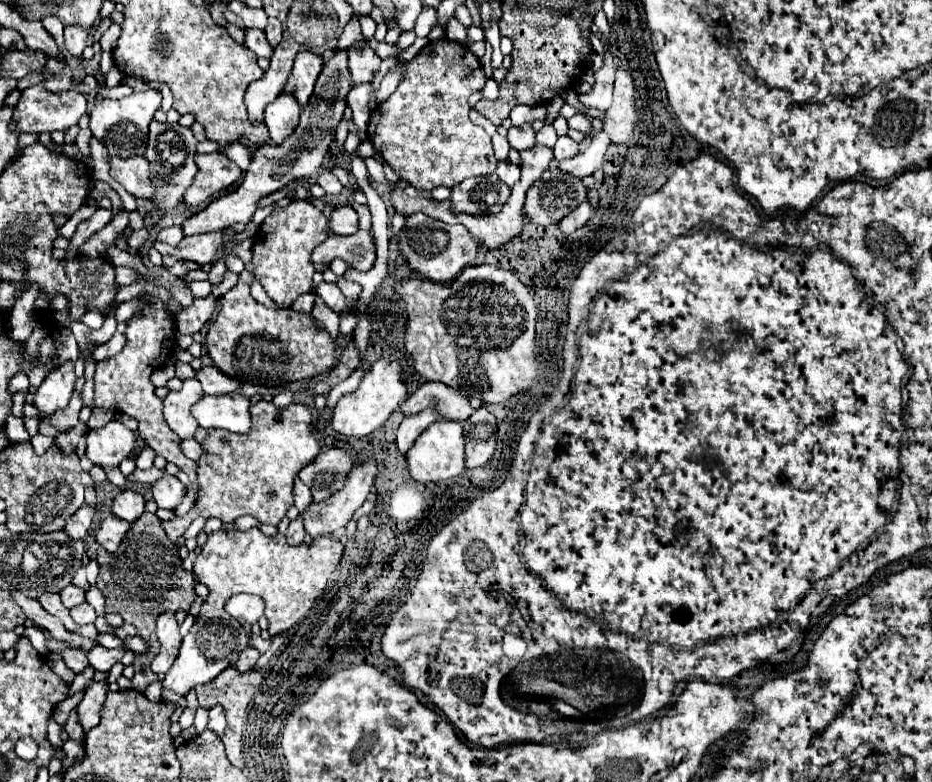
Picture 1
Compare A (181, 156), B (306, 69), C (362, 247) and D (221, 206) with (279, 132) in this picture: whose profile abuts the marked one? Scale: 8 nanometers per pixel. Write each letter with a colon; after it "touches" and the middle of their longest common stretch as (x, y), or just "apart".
A: apart
B: touches (293, 99)
C: apart
D: touches (292, 133)

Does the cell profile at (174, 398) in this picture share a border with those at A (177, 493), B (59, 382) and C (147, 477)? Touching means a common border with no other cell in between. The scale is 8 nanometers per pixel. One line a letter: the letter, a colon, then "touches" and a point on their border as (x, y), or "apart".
A: apart
B: apart
C: apart

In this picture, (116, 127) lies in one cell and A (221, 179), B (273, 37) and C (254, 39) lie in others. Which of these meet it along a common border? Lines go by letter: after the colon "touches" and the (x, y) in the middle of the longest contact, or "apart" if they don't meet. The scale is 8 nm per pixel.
A: apart
B: apart
C: apart

